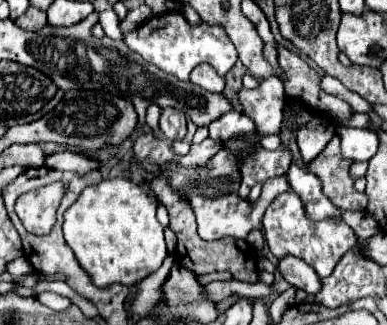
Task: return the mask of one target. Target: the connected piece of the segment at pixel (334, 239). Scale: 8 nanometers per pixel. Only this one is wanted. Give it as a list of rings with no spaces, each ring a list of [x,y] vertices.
[[[286,191],[278,195],[270,207],[264,213],[264,239],[272,255],[282,257],[282,255],[294,255],[302,261],[306,261],[314,271],[318,273],[320,279],[328,277],[338,263],[338,259],[350,251],[356,245],[356,235],[354,231],[344,223],[344,221],[310,221],[304,215],[302,201],[298,199],[296,193]]]

